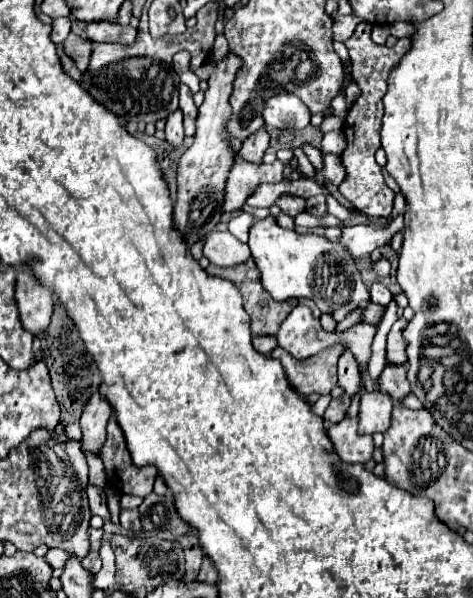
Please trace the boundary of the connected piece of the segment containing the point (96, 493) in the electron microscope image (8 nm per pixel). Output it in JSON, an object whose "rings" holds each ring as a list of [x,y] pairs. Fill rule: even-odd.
{"rings":[[[89,485],[89,487],[87,487],[87,495],[89,495],[89,507],[91,507],[91,513],[93,513],[93,515],[99,515],[103,521],[109,521],[111,515],[109,515],[109,509],[107,509],[107,497],[105,497],[105,491],[99,489],[99,487]]]}

